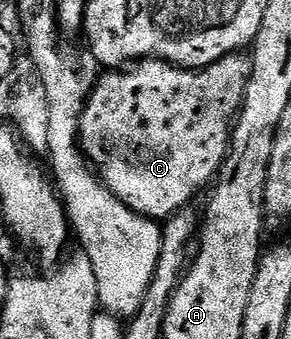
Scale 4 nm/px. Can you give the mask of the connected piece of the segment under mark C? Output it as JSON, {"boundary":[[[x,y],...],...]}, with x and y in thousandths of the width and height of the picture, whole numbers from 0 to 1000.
{"boundary":[[[801,159],[704,201],[608,201],[567,177],[485,177],[436,206],[371,206],[354,218],[347,236],[340,227],[320,245],[289,313],[275,431],[351,540],[447,619],[574,655],[608,625],[636,622],[656,605],[646,599],[753,522],[797,419],[804,357],[866,236],[863,162]]]}

